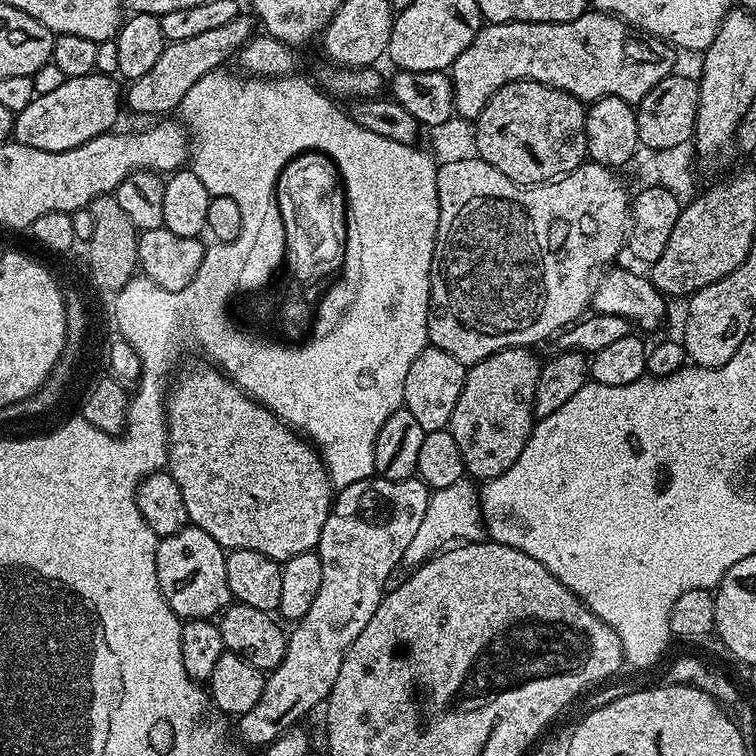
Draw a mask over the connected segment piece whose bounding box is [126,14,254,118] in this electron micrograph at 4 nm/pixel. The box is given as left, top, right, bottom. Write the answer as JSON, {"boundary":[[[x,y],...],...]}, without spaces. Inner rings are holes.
{"boundary":[[[251,15],[235,16],[230,22],[218,26],[214,30],[198,34],[194,38],[185,38],[182,42],[165,43],[162,58],[154,62],[152,69],[142,74],[142,78],[131,81],[126,88],[126,108],[137,112],[140,116],[160,118],[172,114],[179,109],[182,98],[186,98],[186,90],[198,82],[206,74],[223,69],[228,59],[232,60],[241,48],[253,38],[254,20]]]}

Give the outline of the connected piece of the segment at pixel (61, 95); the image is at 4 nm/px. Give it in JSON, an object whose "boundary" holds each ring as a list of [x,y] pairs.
{"boundary":[[[99,74],[66,78],[51,94],[36,95],[26,110],[16,113],[15,143],[47,152],[61,152],[115,129],[120,108],[122,112],[122,92],[116,89],[116,82],[113,77]]]}

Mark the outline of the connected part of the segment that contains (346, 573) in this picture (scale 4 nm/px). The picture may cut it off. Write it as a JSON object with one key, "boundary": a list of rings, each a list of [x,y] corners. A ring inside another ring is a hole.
{"boundary":[[[369,478],[362,482],[354,482],[350,486],[339,489],[332,501],[332,511],[328,513],[322,526],[318,555],[322,562],[322,586],[318,586],[318,594],[314,603],[301,620],[295,621],[293,632],[287,633],[288,645],[284,651],[282,662],[277,668],[267,673],[262,698],[254,702],[254,710],[239,717],[240,736],[248,744],[267,746],[283,736],[299,716],[307,714],[311,708],[325,703],[332,692],[334,682],[338,682],[338,670],[342,670],[344,655],[348,647],[366,630],[366,622],[374,618],[374,610],[378,610],[381,600],[389,587],[388,579],[392,571],[400,564],[400,559],[408,552],[412,543],[424,531],[426,506],[430,489],[419,478],[411,480],[385,480]]]}

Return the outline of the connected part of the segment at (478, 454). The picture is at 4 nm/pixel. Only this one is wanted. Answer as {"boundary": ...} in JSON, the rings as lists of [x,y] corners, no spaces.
{"boundary":[[[504,348],[467,369],[450,431],[462,450],[465,473],[477,481],[493,480],[510,470],[532,432],[532,403],[542,364],[530,353],[528,348]]]}

